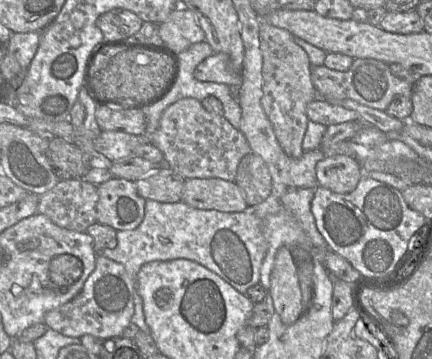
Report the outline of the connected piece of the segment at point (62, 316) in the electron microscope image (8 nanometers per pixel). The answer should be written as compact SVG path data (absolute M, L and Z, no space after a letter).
M98 254L95 269L82 290L72 300L47 312L43 323L49 329L76 339L86 334L100 340L121 337L134 314L135 290L135 279L127 274L122 264Z

